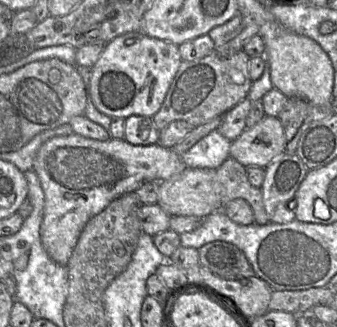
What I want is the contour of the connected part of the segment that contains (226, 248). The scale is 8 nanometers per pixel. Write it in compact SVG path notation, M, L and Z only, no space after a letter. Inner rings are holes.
M214 241L198 252L201 266L221 278L246 279L255 276L244 253L231 243Z

